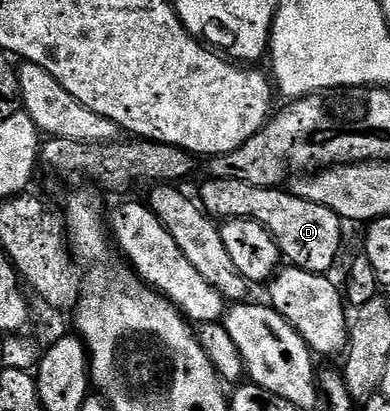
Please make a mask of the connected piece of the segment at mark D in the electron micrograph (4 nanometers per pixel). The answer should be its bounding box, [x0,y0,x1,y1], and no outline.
[199,178,343,275]

